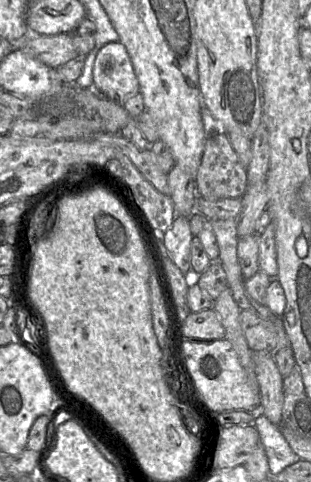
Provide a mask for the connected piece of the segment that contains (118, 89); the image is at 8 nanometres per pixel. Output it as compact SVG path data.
M120 41L108 42L98 50L92 74L94 88L112 101L123 103L129 96L139 93L139 83L131 59Z

